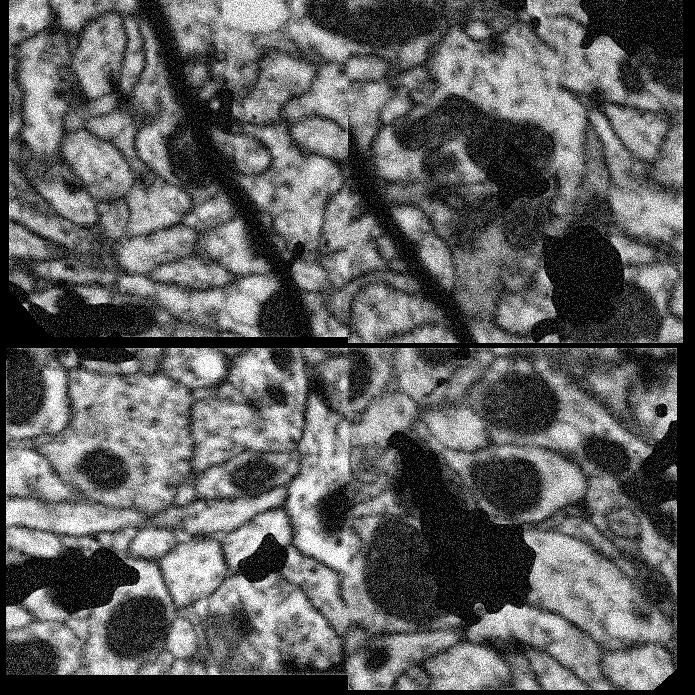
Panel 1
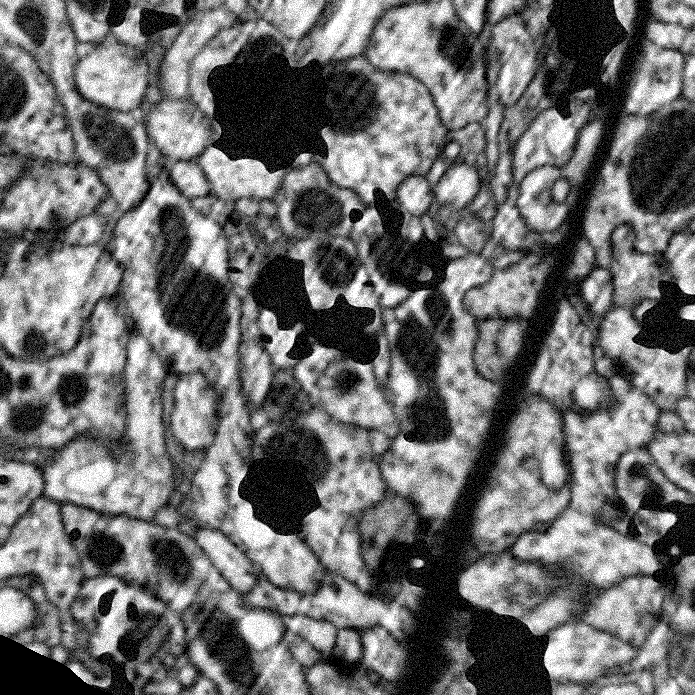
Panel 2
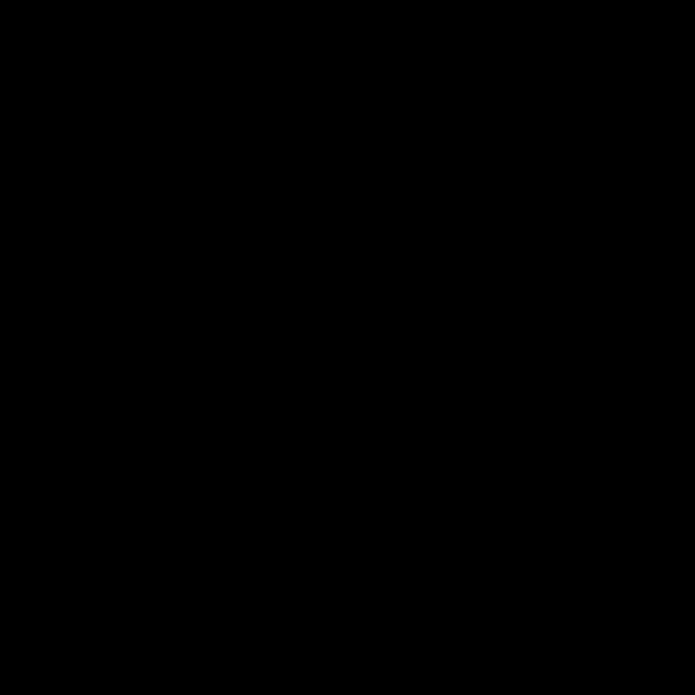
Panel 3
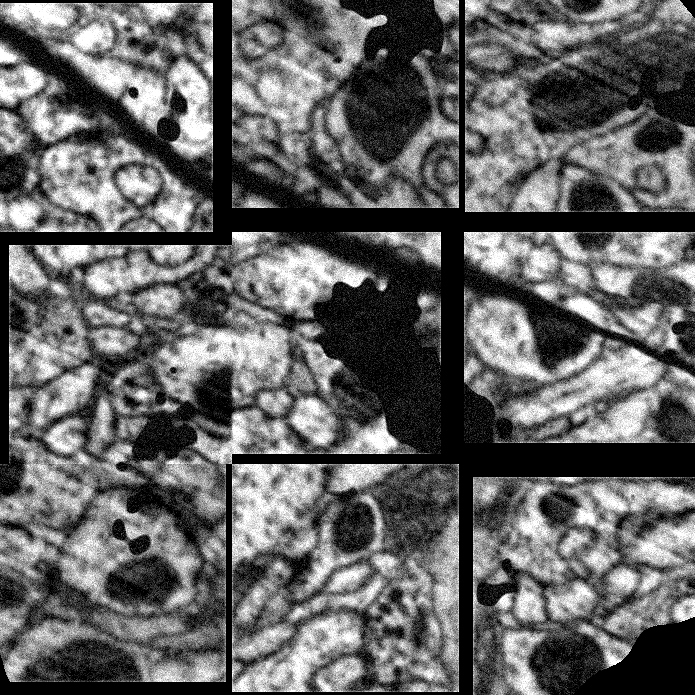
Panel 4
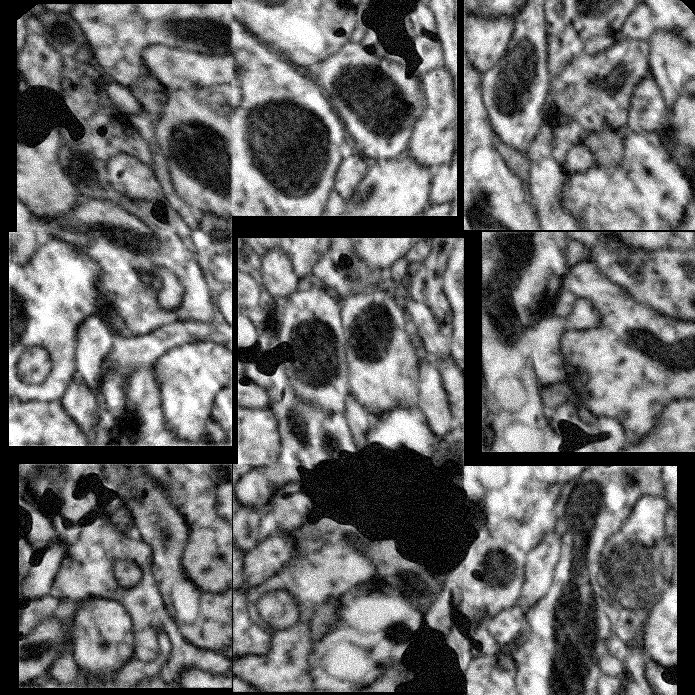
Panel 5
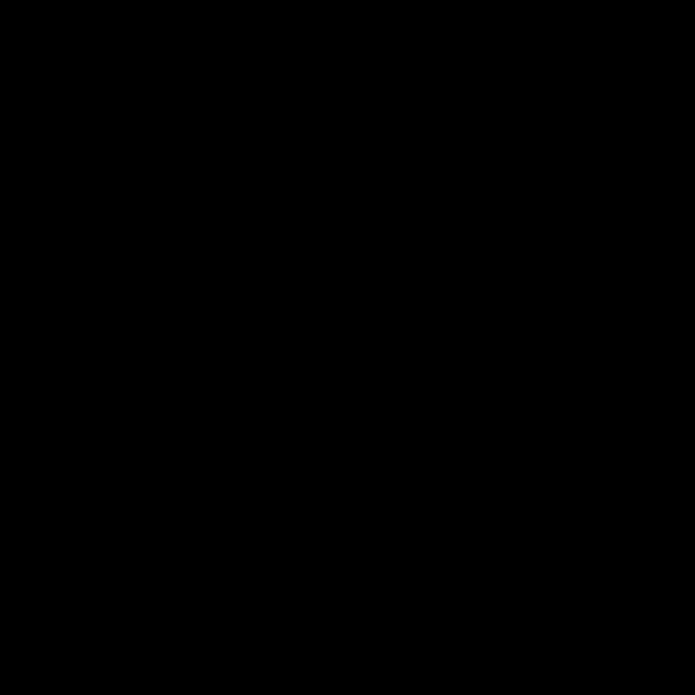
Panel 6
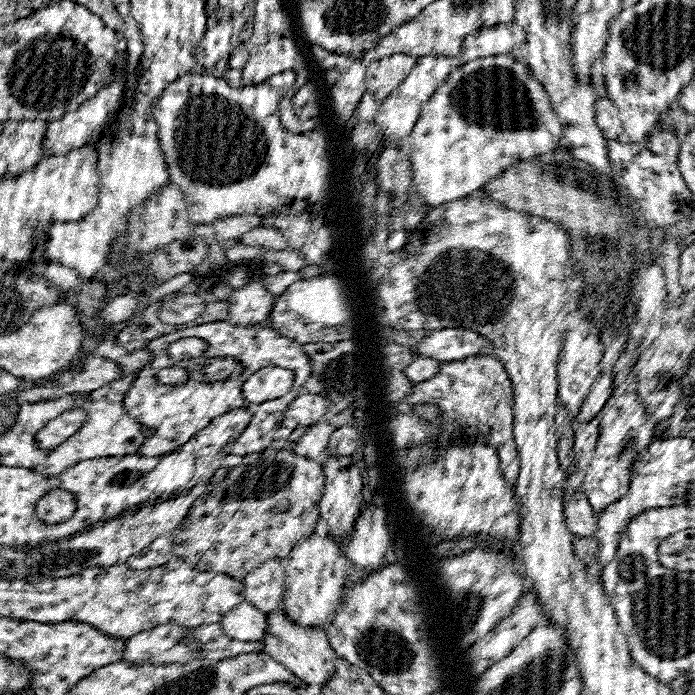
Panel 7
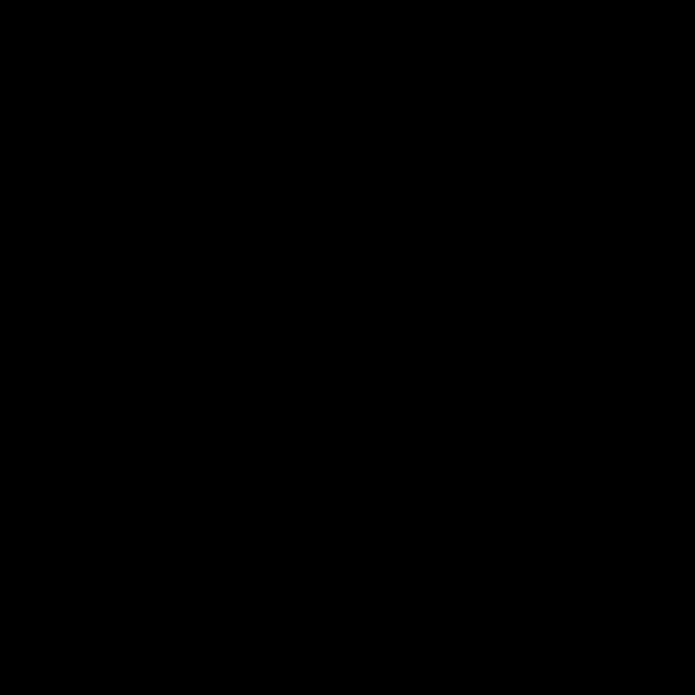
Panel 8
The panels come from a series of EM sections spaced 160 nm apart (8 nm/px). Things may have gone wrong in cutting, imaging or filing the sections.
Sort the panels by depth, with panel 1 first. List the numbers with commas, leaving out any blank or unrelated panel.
1, 5, 2, 7, 4

